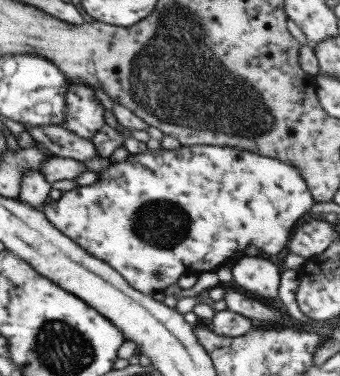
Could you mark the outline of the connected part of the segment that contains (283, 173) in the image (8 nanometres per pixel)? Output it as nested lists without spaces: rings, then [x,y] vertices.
[[[215,145],[183,146],[178,150],[147,150],[139,154],[129,154],[122,162],[111,162],[110,165],[97,172],[100,177],[96,183],[87,186],[77,186],[72,190],[64,191],[63,196],[56,201],[51,200],[44,206],[45,218],[52,223],[62,234],[79,244],[88,254],[107,262],[116,272],[119,272],[128,281],[132,288],[149,295],[152,292],[164,291],[168,286],[176,284],[184,275],[199,275],[203,272],[216,272],[221,266],[229,262],[234,252],[244,251],[248,246],[258,248],[263,256],[270,256],[282,252],[287,246],[296,222],[303,214],[312,209],[315,204],[306,181],[300,175],[298,167],[290,165],[280,159],[268,158],[264,155],[254,154],[248,150],[240,151],[234,147]]]

